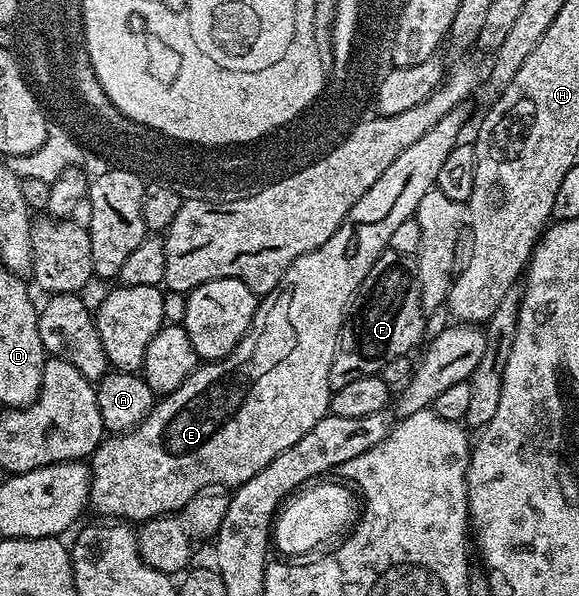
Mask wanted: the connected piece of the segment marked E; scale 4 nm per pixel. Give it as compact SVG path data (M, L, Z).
M460 106L449 110L449 114L445 114L445 118L441 118L441 122L437 122L437 126L433 126L433 130L425 130L425 134L421 134L421 138L417 138L417 142L413 142L413 146L409 146L409 150L401 150L401 154L397 154L397 158L393 158L393 162L389 162L389 170L385 170L385 174L381 174L381 178L377 178L377 182L373 182L373 186L369 186L369 190L365 190L365 194L361 194L361 198L357 198L357 202L353 202L349 214L345 214L345 218L339 229L333 234L333 238L329 238L329 242L317 246L317 250L309 250L309 254L301 254L301 258L292 262L289 270L285 270L279 285L275 287L275 291L258 301L255 317L247 334L241 338L241 342L224 360L200 363L195 372L189 374L189 378L185 378L185 382L181 382L181 386L177 386L177 390L173 390L170 396L164 396L156 403L155 407L151 409L151 413L143 419L138 427L132 428L126 434L108 435L98 444L89 457L91 469L89 504L92 509L95 507L103 515L100 517L118 518L123 522L142 522L151 520L154 516L170 516L178 513L203 489L222 486L224 489L234 490L240 484L249 482L249 478L253 478L253 474L261 474L261 470L265 470L265 466L269 466L269 462L273 462L273 458L277 458L277 454L289 450L289 446L293 446L293 442L301 442L301 438L305 438L305 434L309 434L309 430L313 430L313 426L317 426L317 422L321 422L321 418L328 415L332 394L329 384L330 366L332 366L334 354L338 350L339 336L348 319L349 309L352 307L356 292L379 256L389 248L397 226L401 226L401 222L412 219L421 198L425 198L425 194L429 194L435 188L437 173L440 172L445 158L449 158L449 154L461 143L462 136L459 135L462 134L463 127L467 124L465 109L466 107Z

